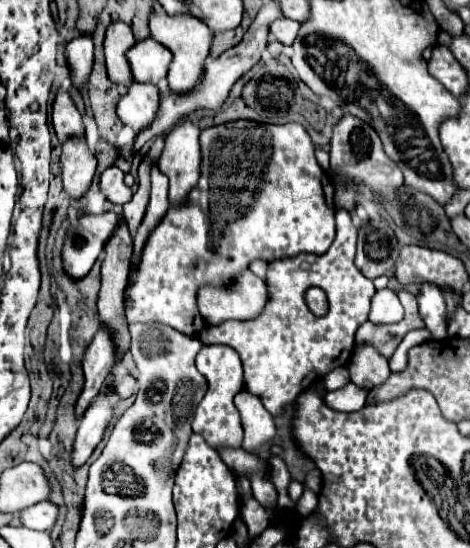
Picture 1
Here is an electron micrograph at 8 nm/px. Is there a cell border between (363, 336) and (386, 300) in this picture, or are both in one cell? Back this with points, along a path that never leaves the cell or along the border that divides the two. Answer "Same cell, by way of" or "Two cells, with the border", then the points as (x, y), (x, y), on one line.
Two cells, with the border (369, 319), (372, 322), (382, 324), (395, 324), (402, 320), (405, 310), (398, 298), (398, 293)

